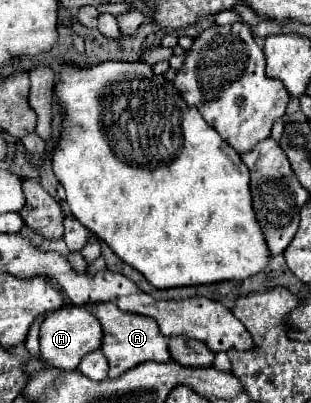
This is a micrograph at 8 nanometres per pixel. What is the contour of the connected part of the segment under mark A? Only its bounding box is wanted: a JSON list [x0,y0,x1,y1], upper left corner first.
[88,303,170,377]

